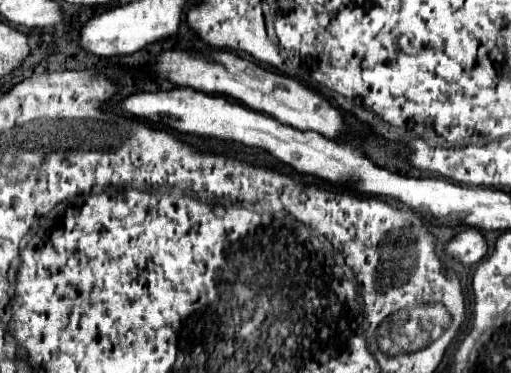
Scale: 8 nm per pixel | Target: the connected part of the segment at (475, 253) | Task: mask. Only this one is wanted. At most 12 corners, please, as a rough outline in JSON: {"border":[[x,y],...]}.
{"border":[[467,228],[447,244],[463,264],[483,260],[487,240],[479,228]]}

